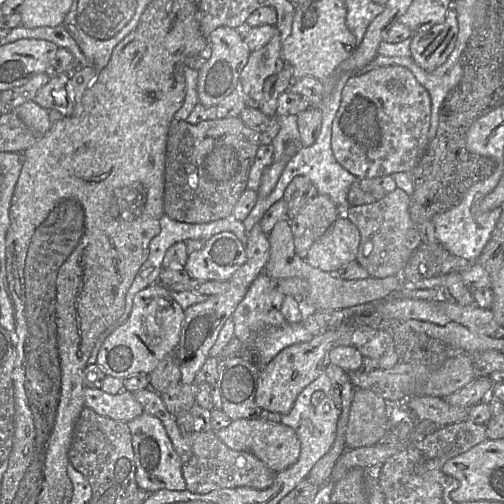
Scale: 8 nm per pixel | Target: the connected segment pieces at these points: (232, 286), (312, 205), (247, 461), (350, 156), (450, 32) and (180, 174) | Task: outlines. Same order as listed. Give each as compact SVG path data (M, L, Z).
M255 224L248 233L246 242L246 262L228 281L228 288L223 292L209 296L206 301L196 303L185 310L185 319L179 343L174 351L181 371L180 381L184 384L194 383L194 378L209 357L210 349L215 344L226 321L233 316L237 306L247 294L253 281L264 272L269 259L270 243L268 234L260 224Z
M318 194L310 198L298 213L289 219L296 254L305 259L310 246L341 215L344 214L329 196Z
M146 388L135 392L134 396L142 405L144 412L157 417L163 423L173 447L179 455L186 489L190 492L206 494L214 490L237 487L265 489L273 483L276 472L254 454L236 451L226 446L218 438L216 431L184 432L180 429L176 422L176 416L168 411L160 393L152 388Z
M389 65L362 75L351 75L342 89L340 106L332 123L332 151L337 162L357 178L410 173L429 143L430 122L430 95L408 68Z
M451 6L442 23L412 35L410 57L422 69L433 71L446 61L454 49L457 34L457 12Z
M225 117L201 121L191 124L186 120L173 119L168 130L167 150L165 162L165 191L164 191L164 214L173 220L186 223L209 223L224 219L232 215L235 205L243 192L248 188L248 179L251 167L254 163L257 150L260 146L260 133L255 131L240 119L240 117Z

